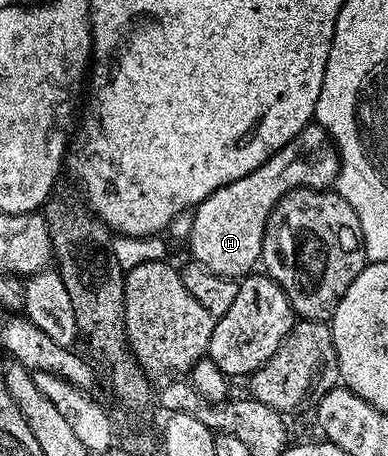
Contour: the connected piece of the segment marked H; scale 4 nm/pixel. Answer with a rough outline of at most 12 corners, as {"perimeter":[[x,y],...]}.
{"perimeter":[[316,122],[189,217],[189,255],[251,275],[296,188],[329,189],[338,149]]}

